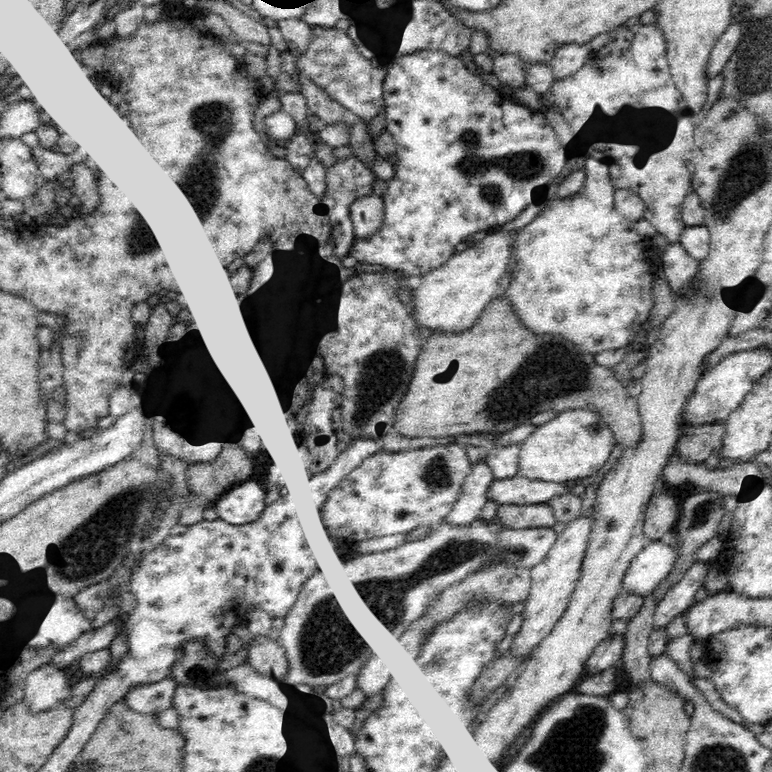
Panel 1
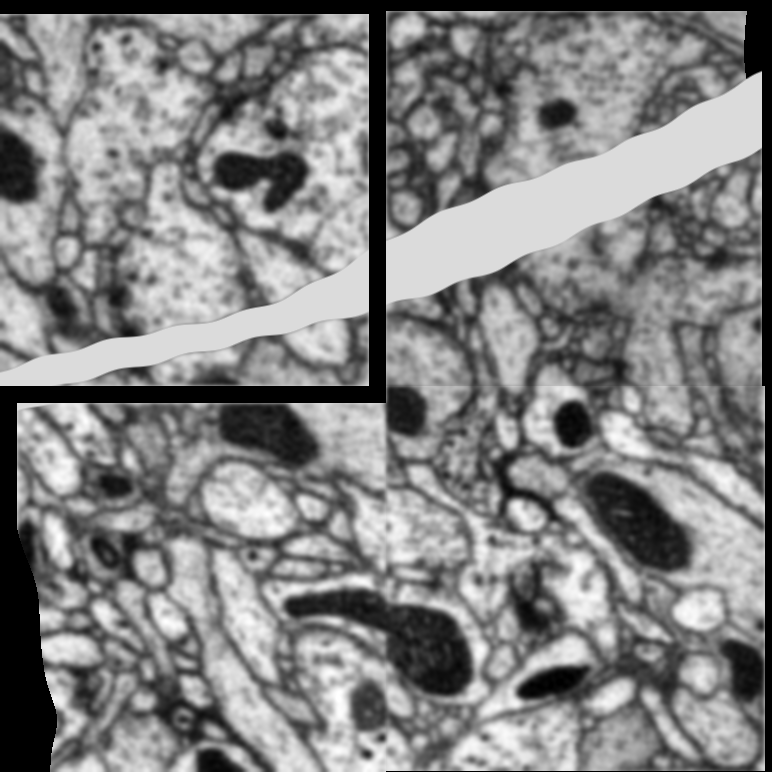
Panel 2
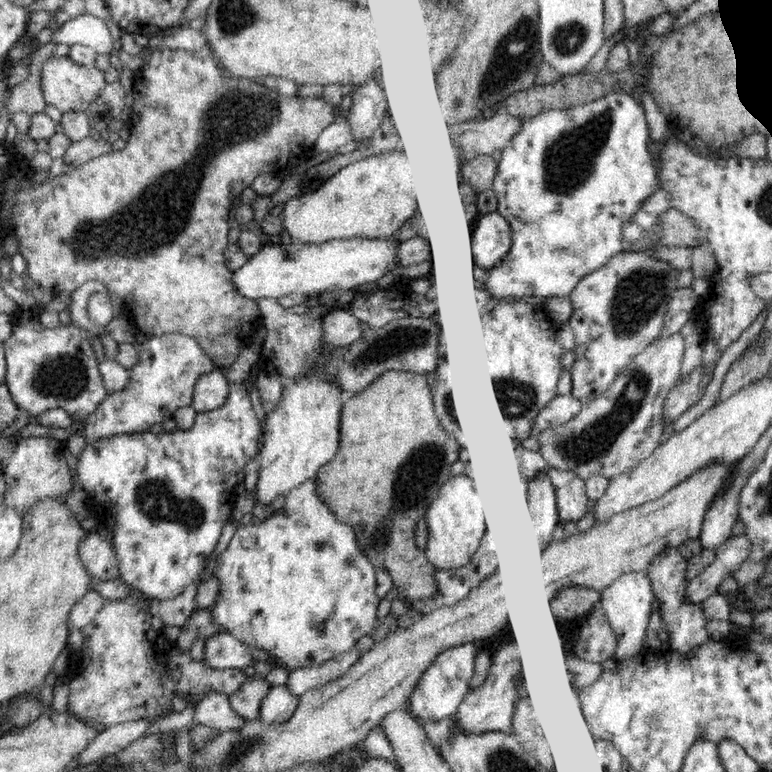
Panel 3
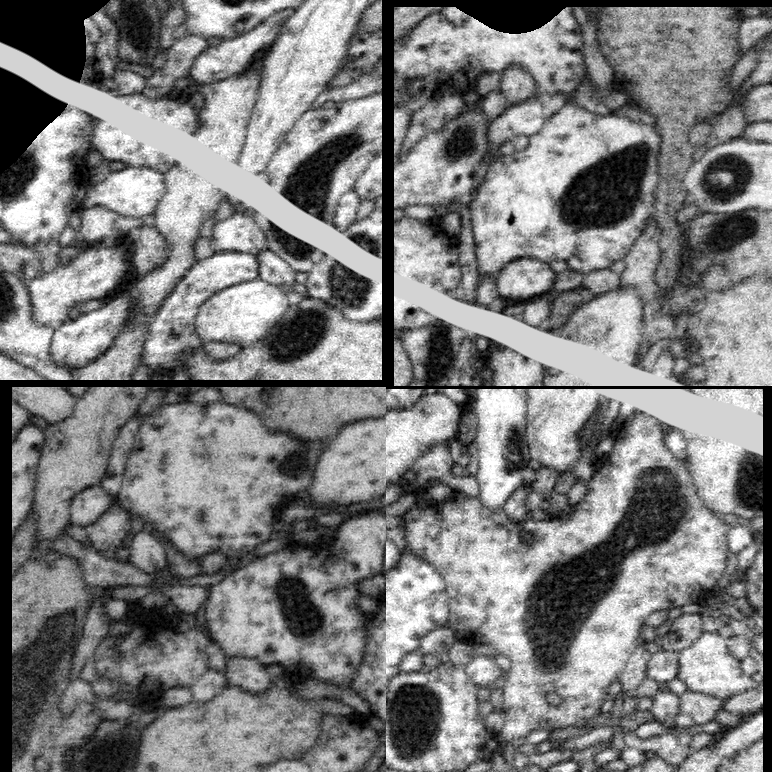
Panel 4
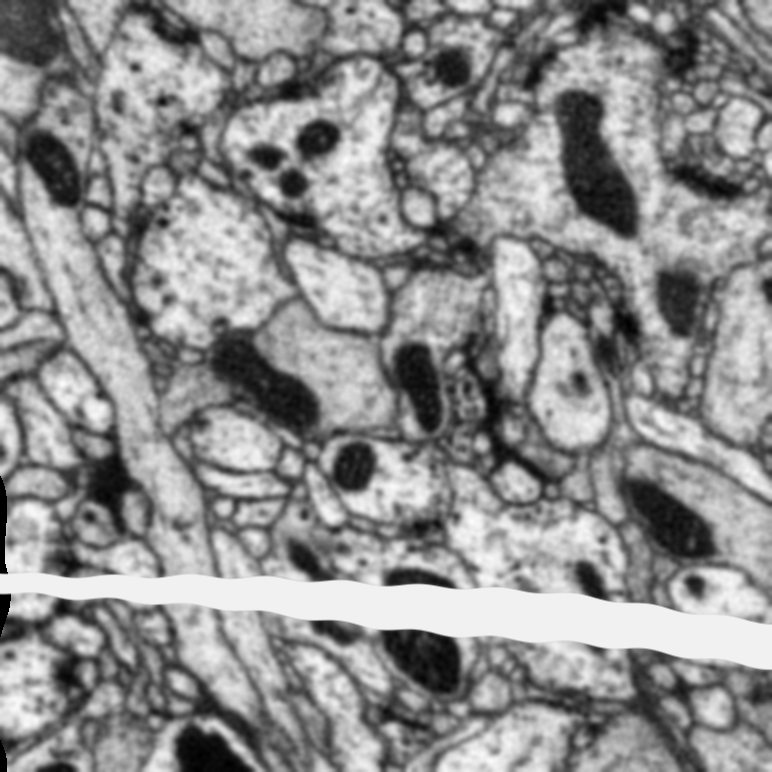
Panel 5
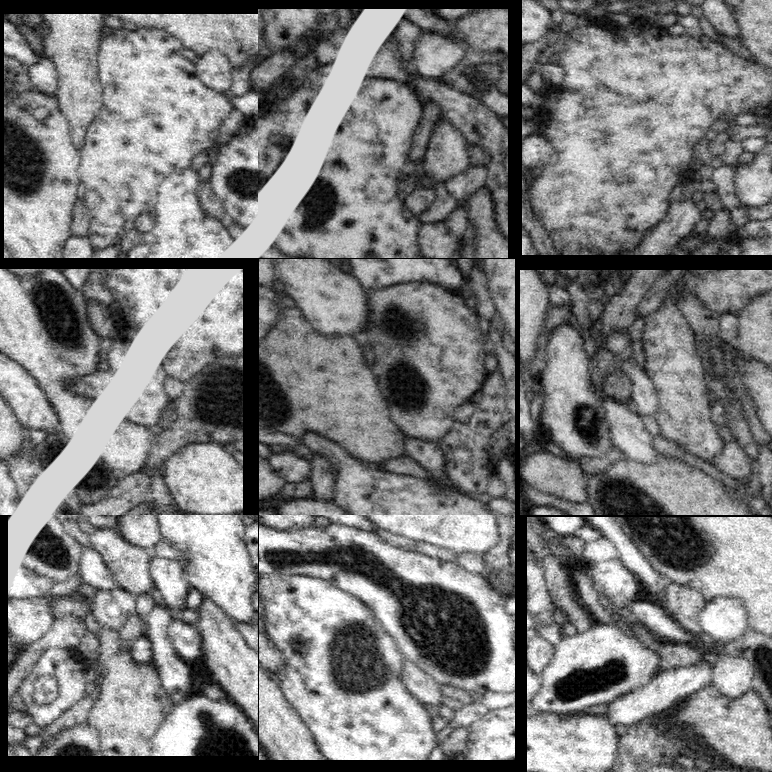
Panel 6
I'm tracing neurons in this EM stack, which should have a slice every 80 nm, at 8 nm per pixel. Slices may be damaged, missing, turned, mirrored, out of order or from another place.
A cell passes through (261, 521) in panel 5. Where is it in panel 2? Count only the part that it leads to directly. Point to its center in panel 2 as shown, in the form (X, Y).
(292, 568)

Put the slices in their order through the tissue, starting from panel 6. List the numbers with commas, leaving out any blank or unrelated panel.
6, 2, 1, 5, 3, 4

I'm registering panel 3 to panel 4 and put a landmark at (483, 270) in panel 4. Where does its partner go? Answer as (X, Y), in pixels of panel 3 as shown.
(505, 287)

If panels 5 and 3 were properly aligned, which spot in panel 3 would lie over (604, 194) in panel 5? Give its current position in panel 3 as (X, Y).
(166, 205)

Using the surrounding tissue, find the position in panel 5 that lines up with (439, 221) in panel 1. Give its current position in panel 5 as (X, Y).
(348, 214)

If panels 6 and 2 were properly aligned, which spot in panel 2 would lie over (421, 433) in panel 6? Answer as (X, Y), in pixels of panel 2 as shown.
(410, 449)

